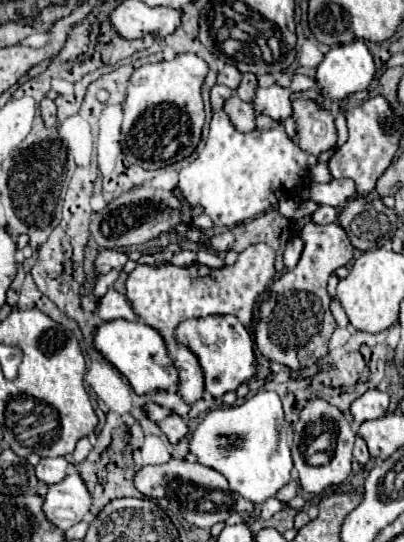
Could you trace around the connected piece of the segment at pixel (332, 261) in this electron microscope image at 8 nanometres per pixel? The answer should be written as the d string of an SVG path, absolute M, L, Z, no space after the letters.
M334 222L326 226L306 224L300 236L304 240L302 256L296 268L284 272L270 286L264 302L260 304L260 320L254 328L256 346L262 356L270 362L284 364L290 370L314 366L328 354L328 344L336 322L330 312L326 282L338 266L346 266L350 262L354 252L346 232Z

